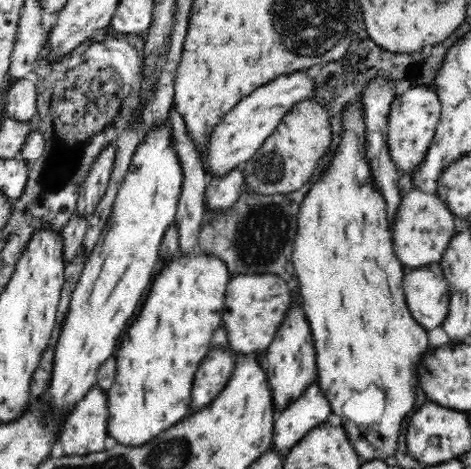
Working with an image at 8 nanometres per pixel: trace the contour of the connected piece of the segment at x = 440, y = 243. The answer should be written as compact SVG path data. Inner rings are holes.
M413 188L401 197L401 203L392 223L392 243L398 259L410 267L420 268L432 263L440 264L444 251L454 237L455 215L436 194L428 194Z

